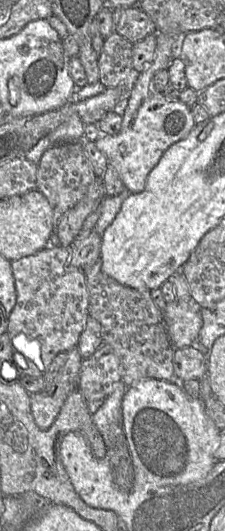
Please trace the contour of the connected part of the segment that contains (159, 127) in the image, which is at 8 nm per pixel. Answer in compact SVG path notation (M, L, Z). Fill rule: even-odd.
M157 34L158 45L154 60L151 66L139 75L128 95L121 131L116 135L101 134L94 141L131 193L140 193L145 189L149 173L165 151L187 137L196 126L190 107L181 101L167 100L163 94L156 91L153 83L154 75L158 71L167 70L175 59L180 58L186 34Z

